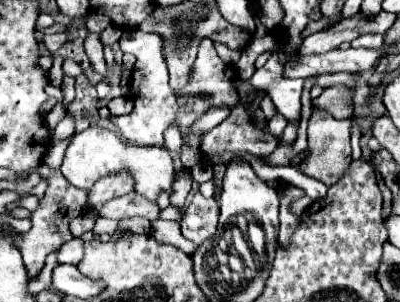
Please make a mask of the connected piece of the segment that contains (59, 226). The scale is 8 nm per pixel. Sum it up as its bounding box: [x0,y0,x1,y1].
[16,164,88,278]

